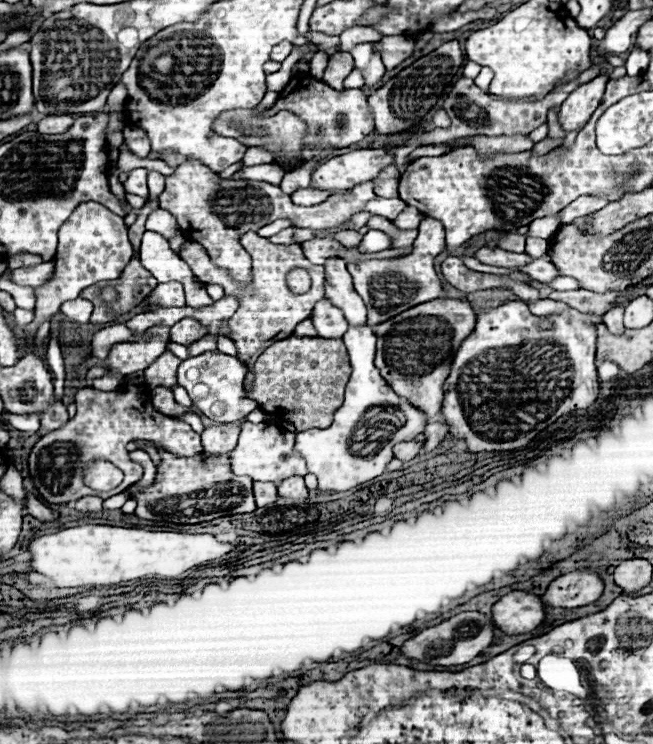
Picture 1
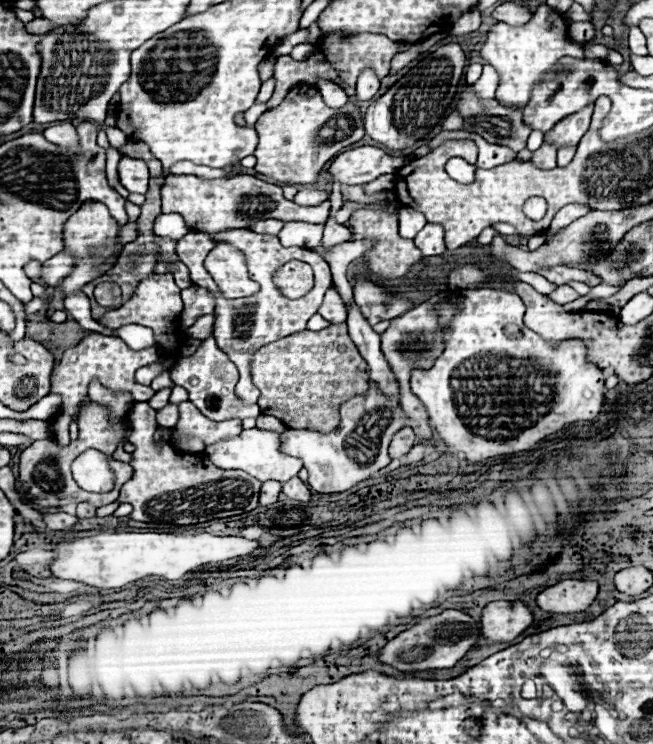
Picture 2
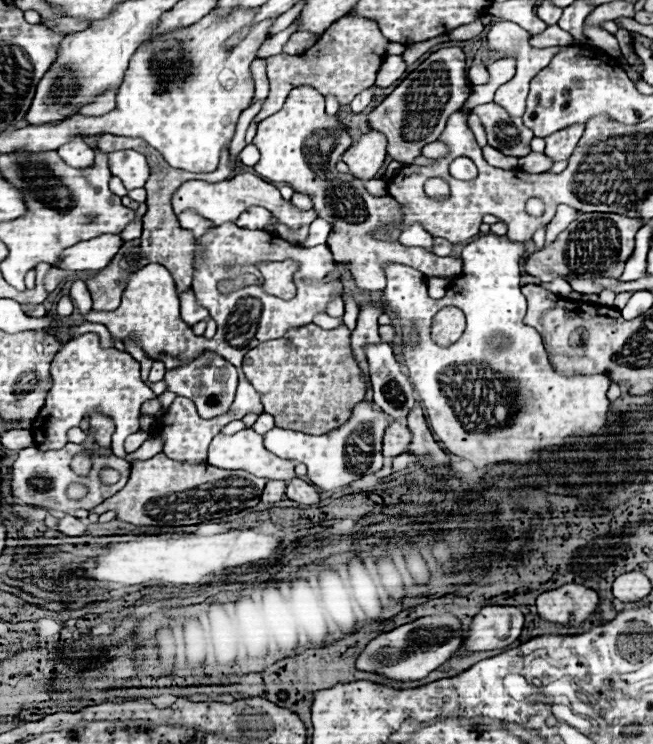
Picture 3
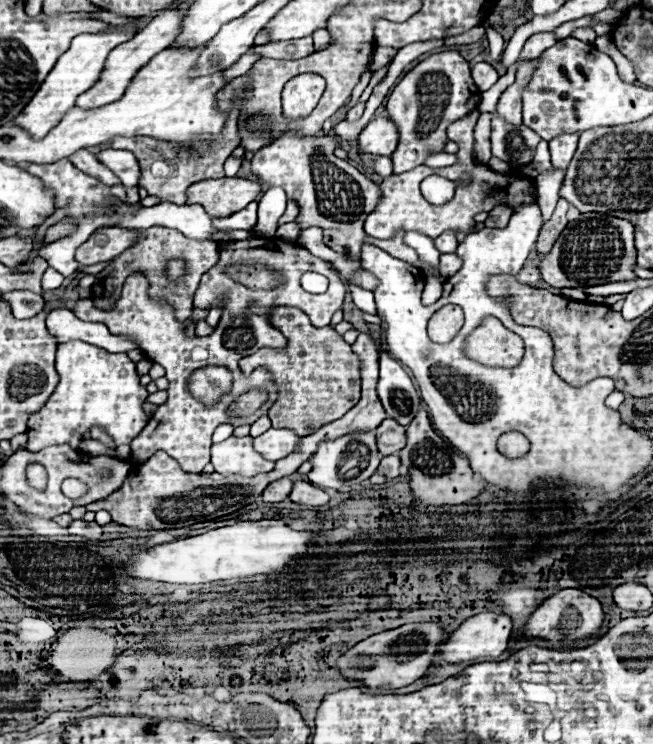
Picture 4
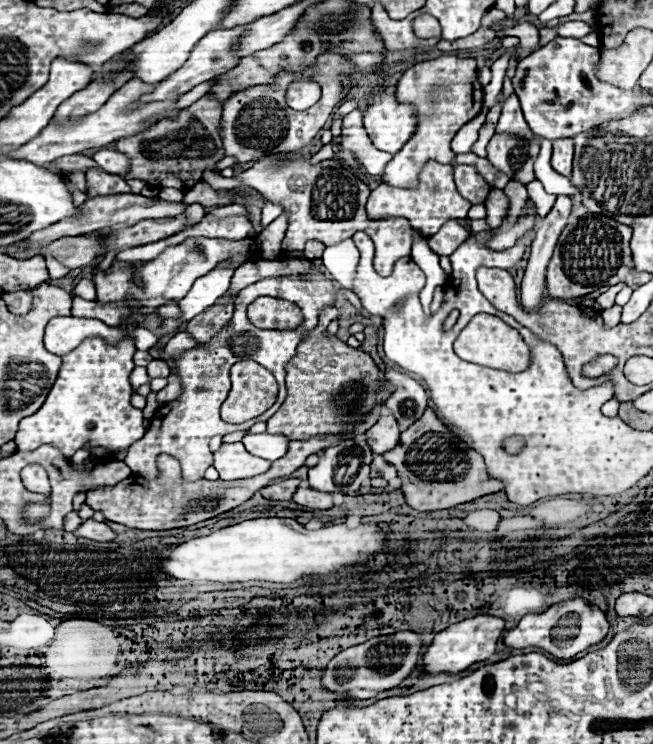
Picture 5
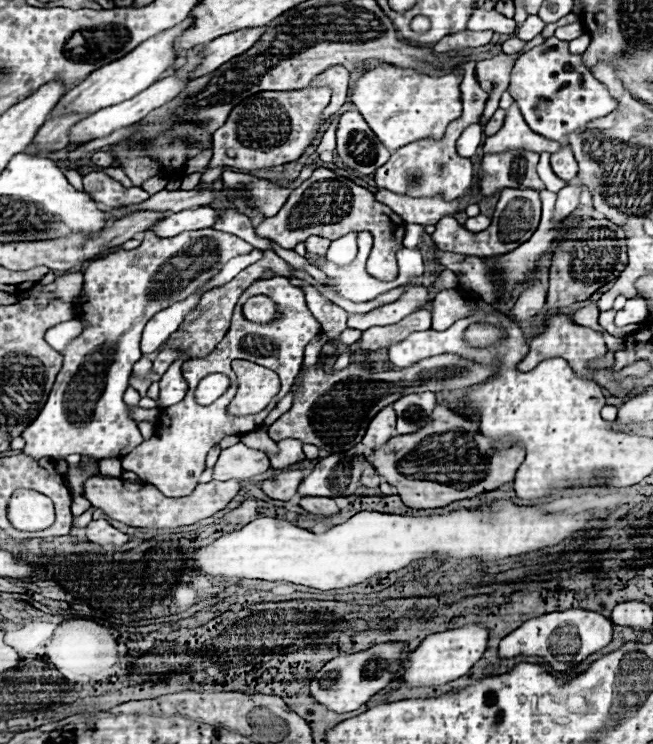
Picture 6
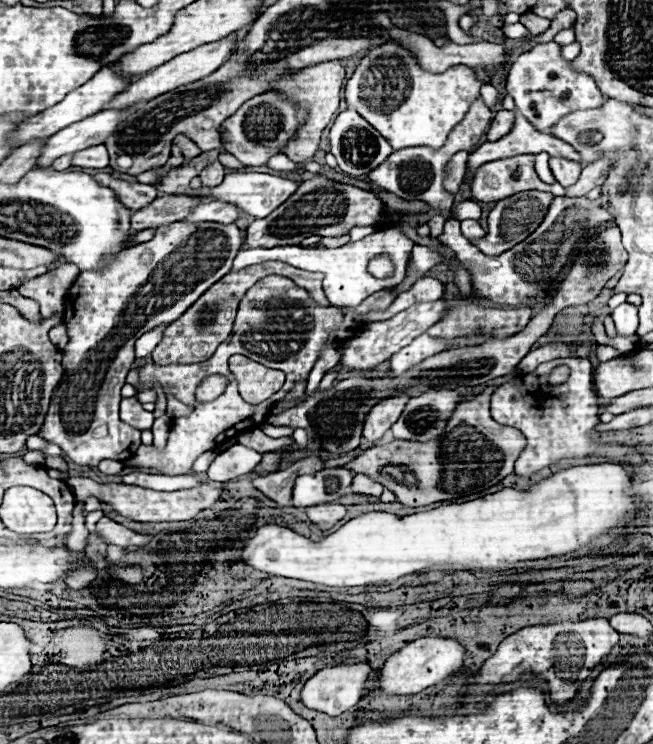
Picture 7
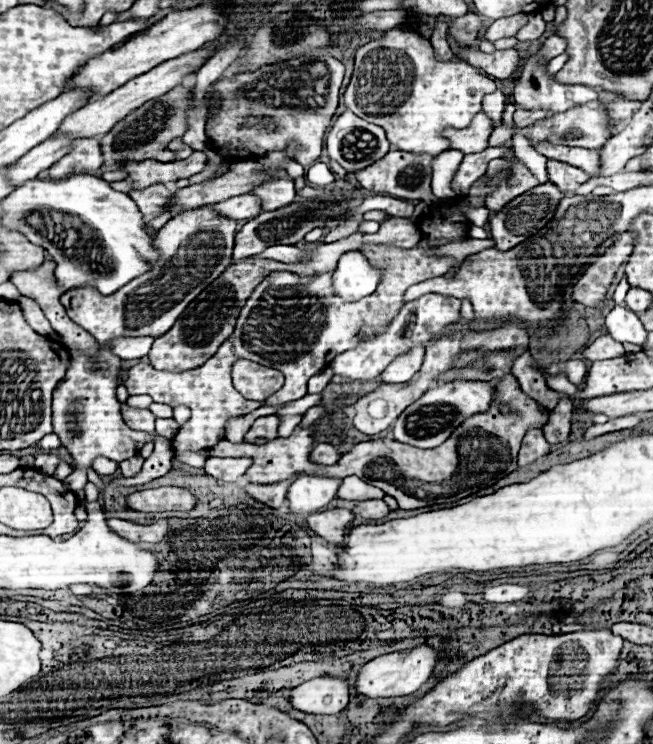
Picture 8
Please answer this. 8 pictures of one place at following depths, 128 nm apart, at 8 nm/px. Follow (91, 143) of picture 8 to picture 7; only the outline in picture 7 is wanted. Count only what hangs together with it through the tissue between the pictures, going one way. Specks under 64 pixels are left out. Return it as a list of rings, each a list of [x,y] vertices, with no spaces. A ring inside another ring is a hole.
[[[104,144],[84,148],[72,156],[72,166],[80,168],[106,168],[108,166],[108,152]]]

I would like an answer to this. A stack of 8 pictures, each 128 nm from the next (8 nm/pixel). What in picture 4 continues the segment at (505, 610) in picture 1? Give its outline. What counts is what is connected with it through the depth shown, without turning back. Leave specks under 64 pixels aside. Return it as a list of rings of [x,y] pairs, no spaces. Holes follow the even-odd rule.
[[[482,612],[464,620],[440,646],[440,658],[458,664],[482,656],[500,656],[510,640],[512,620],[506,614]]]

